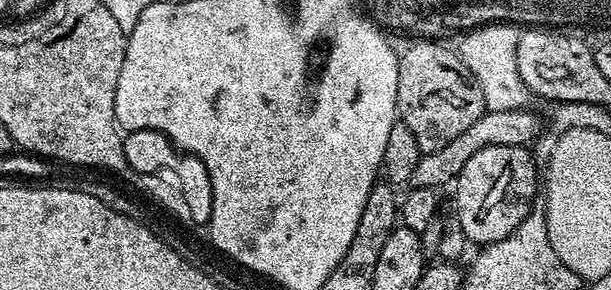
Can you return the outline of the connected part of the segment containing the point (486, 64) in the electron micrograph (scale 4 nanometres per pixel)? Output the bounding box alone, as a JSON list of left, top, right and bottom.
[454,25,530,111]

